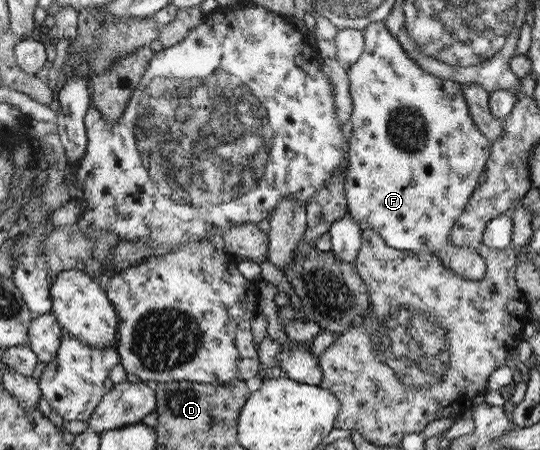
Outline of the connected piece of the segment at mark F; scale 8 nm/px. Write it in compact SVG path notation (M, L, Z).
M375 22L367 25L364 31L364 51L356 60L347 67L347 77L350 78L350 93L351 93L351 120L349 126L351 127L350 144L348 146L348 180L345 187L346 200L348 203L348 212L350 216L357 220L365 220L369 224L369 230L377 232L382 235L382 238L396 249L411 251L413 253L419 251L433 251L439 255L439 259L443 265L451 269L454 274L466 278L466 280L483 279L486 274L486 262L472 249L456 249L451 244L451 229L454 228L455 222L462 217L462 213L470 203L470 198L473 196L477 184L479 184L479 176L485 170L485 164L489 164L489 156L493 153L493 144L486 135L479 130L478 125L471 117L470 107L467 106L467 100L463 96L461 84L451 79L442 80L428 72L425 72L417 65L408 55L405 50L401 48L397 39L387 31L384 22Z

